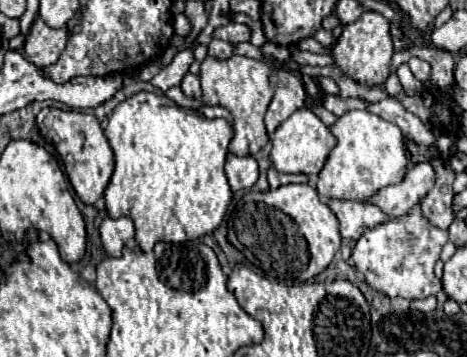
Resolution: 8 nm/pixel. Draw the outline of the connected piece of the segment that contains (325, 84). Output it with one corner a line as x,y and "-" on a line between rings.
319,75
319,77
317,77
317,83
319,83
319,89
321,89
321,93
339,95
339,87
335,85
335,81
333,81
331,77
323,77
323,75

